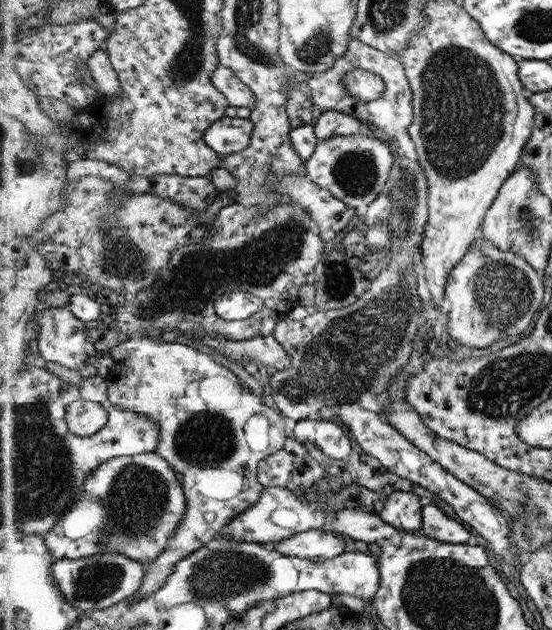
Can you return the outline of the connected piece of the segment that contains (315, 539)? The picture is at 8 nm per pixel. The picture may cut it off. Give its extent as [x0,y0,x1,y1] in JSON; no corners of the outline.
[269,529,347,560]

